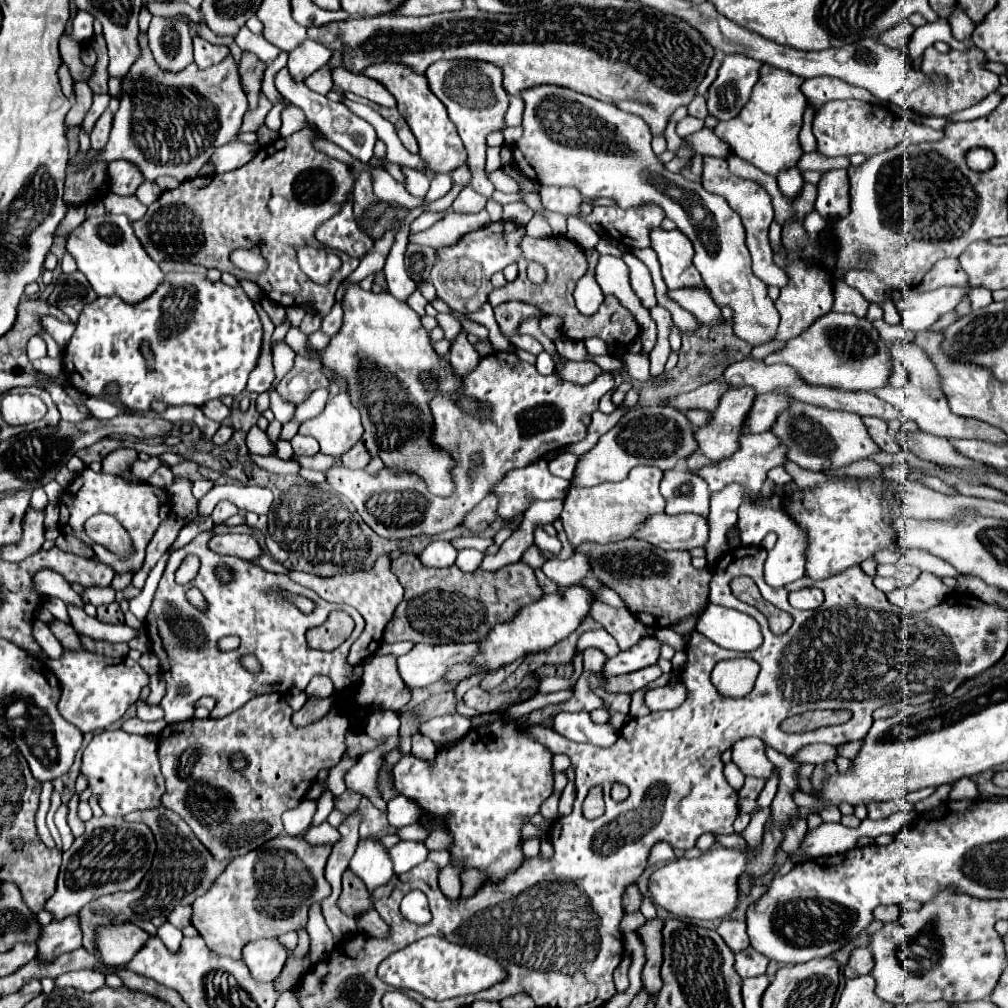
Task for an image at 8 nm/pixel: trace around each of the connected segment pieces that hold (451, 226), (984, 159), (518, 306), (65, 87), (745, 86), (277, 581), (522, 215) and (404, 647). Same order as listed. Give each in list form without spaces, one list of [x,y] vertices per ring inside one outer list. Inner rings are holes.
[[[449,210],[447,216],[437,224],[433,224],[429,230],[409,234],[409,244],[425,244],[425,246],[433,244],[435,248],[453,246],[453,242],[459,240],[463,234],[471,230],[479,230],[487,224],[489,224],[487,210],[481,210],[479,214],[457,214]]]
[[[971,148],[965,154],[965,162],[973,172],[985,172],[995,166],[995,154],[987,148]]]
[[[503,302],[501,306],[495,308],[495,320],[507,338],[519,330],[523,320],[543,318],[543,316],[545,314],[541,310],[535,310],[535,306],[525,304],[525,302]]]
[[[63,62],[61,68],[59,68],[59,82],[61,82],[61,90],[63,90],[63,94],[65,94],[67,98],[71,98],[71,96],[73,96],[73,78],[71,78],[69,68],[67,68],[65,62]]]
[[[733,54],[733,56],[725,56],[721,68],[723,68],[723,74],[719,72],[715,82],[709,86],[709,92],[707,92],[707,110],[711,116],[715,116],[719,122],[723,120],[731,120],[739,114],[739,110],[747,104],[749,96],[751,96],[751,90],[759,78],[759,68],[763,64],[757,62],[757,60],[751,60],[747,56],[739,56],[739,54]]]
[[[203,532],[191,544],[187,544],[185,548],[171,554],[169,564],[159,582],[159,588],[155,592],[151,610],[147,614],[147,632],[153,642],[153,652],[163,660],[161,672],[167,682],[165,696],[159,704],[165,710],[165,722],[177,724],[177,722],[193,718],[195,702],[203,696],[213,696],[217,700],[217,706],[211,712],[211,718],[223,718],[259,694],[265,694],[265,692],[285,694],[291,688],[305,690],[309,680],[315,674],[325,674],[335,682],[335,690],[341,696],[339,704],[347,710],[353,724],[361,722],[361,718],[365,716],[365,706],[359,706],[353,702],[353,692],[355,692],[355,686],[351,686],[351,684],[355,684],[355,680],[351,678],[353,666],[347,664],[349,648],[359,638],[361,628],[365,626],[361,614],[351,606],[325,602],[313,590],[307,590],[307,588],[291,582],[291,578],[287,574],[271,574],[271,572],[261,570],[259,566],[253,566],[245,560],[235,558],[235,556],[219,556],[207,548],[209,538],[211,538],[211,532]],[[189,554],[195,554],[199,558],[201,568],[189,584],[181,586],[175,582],[175,570]],[[217,566],[229,568],[233,572],[233,582],[219,582],[219,576],[215,574]],[[193,586],[203,592],[203,596],[209,604],[205,614],[195,610],[185,598],[185,592]],[[283,592],[301,594],[301,596],[313,600],[315,612],[303,614],[295,604],[291,604],[283,596]],[[339,608],[355,620],[355,630],[353,630],[351,638],[347,638],[333,652],[311,650],[307,646],[305,632],[309,628],[321,626],[327,620],[327,614],[331,610],[339,610]],[[223,636],[239,636],[241,646],[233,652],[219,652],[217,640]],[[159,642],[165,652],[155,648]],[[247,654],[253,654],[259,660],[259,664],[261,664],[259,674],[247,672],[241,666],[241,658]],[[181,684],[187,684],[191,688],[189,696],[183,696],[183,698],[177,696],[177,688]]]
[[[515,202],[513,206],[503,206],[503,220],[511,220],[511,222],[517,222],[519,226],[527,224],[531,220],[531,208],[523,202]]]
[[[397,642],[397,644],[381,644],[379,652],[375,652],[375,656],[383,656],[383,654],[393,654],[393,656],[401,656],[405,654],[409,648],[413,648],[413,642]]]

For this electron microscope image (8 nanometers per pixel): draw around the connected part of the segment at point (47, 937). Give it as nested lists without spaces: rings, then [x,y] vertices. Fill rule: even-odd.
[[[67,916],[59,922],[51,922],[43,928],[43,934],[37,942],[37,960],[53,962],[57,956],[65,952],[73,952],[81,948],[81,930],[79,918]]]

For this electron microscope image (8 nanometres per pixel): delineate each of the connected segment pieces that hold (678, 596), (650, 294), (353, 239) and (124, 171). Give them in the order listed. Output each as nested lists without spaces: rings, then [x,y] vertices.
[[[635,538],[607,546],[587,544],[581,546],[579,552],[591,556],[591,570],[595,572],[597,580],[613,588],[627,602],[627,608],[649,628],[665,628],[687,620],[689,616],[699,616],[709,604],[707,596],[713,570],[693,568],[689,552],[665,552]]]
[[[625,252],[623,262],[629,268],[629,284],[631,284],[631,290],[637,294],[637,298],[641,300],[641,304],[647,310],[653,308],[657,304],[657,300],[655,300],[655,288],[653,288],[651,274],[649,274],[647,266],[639,258],[635,258],[631,252]]]
[[[351,198],[341,208],[339,214],[335,214],[331,220],[319,226],[317,240],[329,248],[347,252],[349,256],[355,256],[355,258],[363,258],[373,248],[373,242],[355,224]]]
[[[111,162],[109,164],[109,174],[111,174],[111,192],[119,196],[131,196],[143,182],[143,174],[133,166],[131,162]]]

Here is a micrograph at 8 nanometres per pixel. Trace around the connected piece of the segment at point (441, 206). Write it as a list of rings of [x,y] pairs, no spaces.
[[[453,184],[453,188],[443,196],[443,198],[439,198],[439,200],[435,200],[433,204],[429,204],[429,206],[425,206],[425,210],[431,210],[431,212],[441,212],[441,210],[447,210],[449,206],[451,206],[451,202],[453,202],[453,198],[463,190],[465,186],[461,186],[461,184]]]

